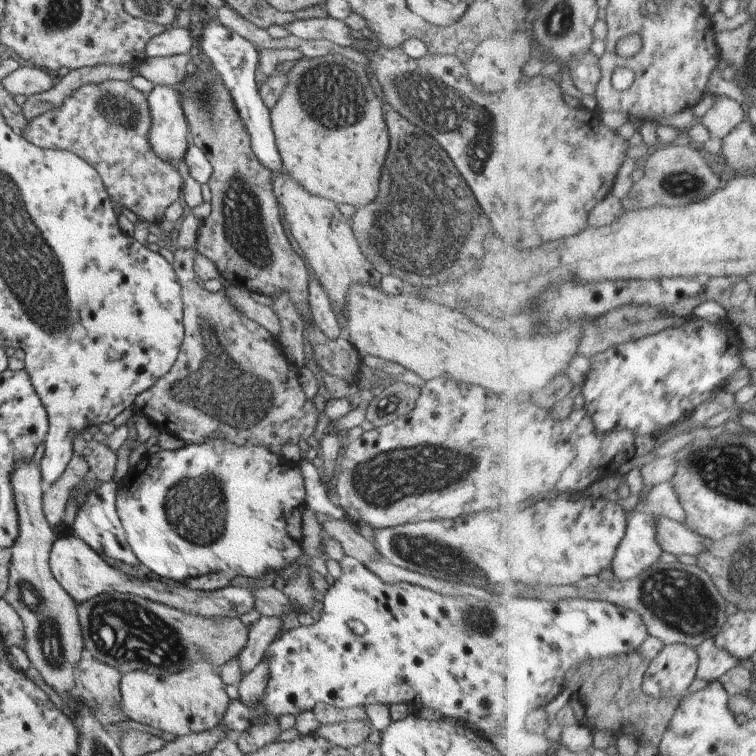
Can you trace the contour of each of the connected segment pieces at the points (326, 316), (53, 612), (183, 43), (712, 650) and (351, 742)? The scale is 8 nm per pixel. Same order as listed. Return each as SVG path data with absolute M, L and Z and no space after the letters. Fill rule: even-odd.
M310 272L309 284L309 307L312 321L320 330L330 338L336 340L340 336L345 335L344 329L339 324L337 315L335 314L325 290L319 283L319 280L314 278L314 274Z
M22 460L12 470L12 488L20 534L11 548L9 585L6 602L22 619L20 633L24 652L44 679L58 694L67 692L78 683L77 664L82 659L84 637L80 630L79 616L74 598L58 584L50 570L50 553L58 535L46 520L43 512L45 483L34 460Z
M181 21L174 27L167 27L166 32L154 36L146 48L148 58L172 58L193 53L196 50L195 41L190 37L186 24Z
M714 638L706 640L698 648L700 654L700 668L698 678L708 683L720 681L733 668L736 668L742 661L732 652L720 648Z
M354 720L344 723L334 722L326 726L319 725L315 734L325 738L331 745L350 748L368 741L372 729L370 720L366 720L366 722Z

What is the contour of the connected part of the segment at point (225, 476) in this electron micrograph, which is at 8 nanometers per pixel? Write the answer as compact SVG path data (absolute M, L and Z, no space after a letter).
M208 438L205 441L200 442L200 444L196 444L195 442L190 445L184 445L182 448L173 451L167 450L158 450L158 452L154 453L146 453L145 456L136 464L136 467L133 469L130 468L129 473L126 475L125 479L121 480L121 483L117 486L117 497L116 497L116 508L118 512L118 516L123 524L123 529L125 530L125 535L127 536L128 544L130 544L134 554L138 557L138 560L147 566L151 572L154 572L155 577L162 578L162 580L172 580L172 582L182 583L186 582L186 580L191 578L196 578L209 572L225 572L226 578L228 580L232 580L236 576L244 576L246 578L254 578L256 580L264 578L270 571L273 572L281 572L284 569L290 567L297 558L301 555L303 548L301 547L301 540L303 539L303 532L302 532L302 520L301 515L306 509L306 492L304 486L304 478L302 478L302 470L301 467L298 466L296 461L290 461L285 459L282 455L278 455L274 453L265 446L260 445L236 445L232 444L232 442L228 442L228 440L222 440L220 438Z

